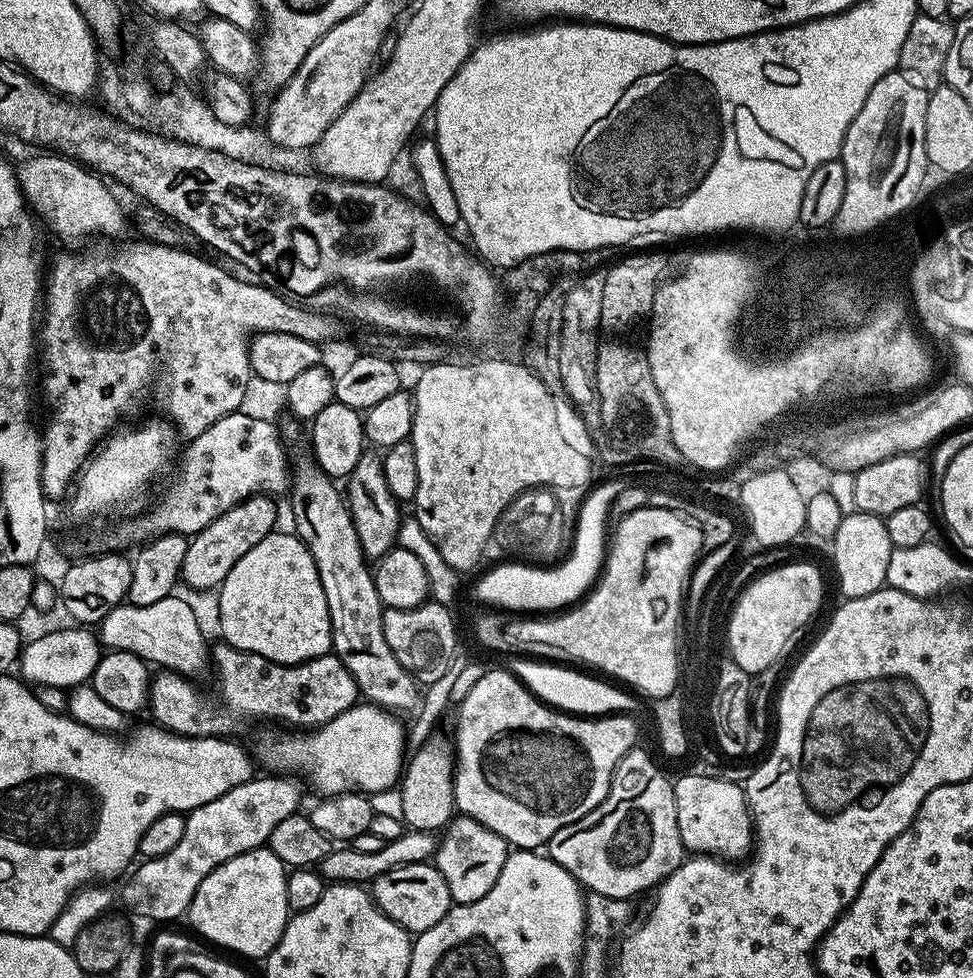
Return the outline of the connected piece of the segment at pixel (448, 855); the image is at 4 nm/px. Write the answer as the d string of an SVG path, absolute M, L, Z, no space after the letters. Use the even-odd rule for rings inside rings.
M460 814L451 819L443 829L436 845L434 863L442 878L446 878L446 886L450 886L453 901L458 904L478 902L490 891L490 886L498 882L498 874L502 874L502 866L506 866L506 858L510 845L494 830L482 826L474 818Z

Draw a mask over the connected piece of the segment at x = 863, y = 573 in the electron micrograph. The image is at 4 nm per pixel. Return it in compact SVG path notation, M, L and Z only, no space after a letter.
M851 511L839 523L831 546L833 548L834 568L838 576L838 586L845 599L865 597L887 583L886 571L890 566L890 558L894 547L886 531L885 519L865 512Z

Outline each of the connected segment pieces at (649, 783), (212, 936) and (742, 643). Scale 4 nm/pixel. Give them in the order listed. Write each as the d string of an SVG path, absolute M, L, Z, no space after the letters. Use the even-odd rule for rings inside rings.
M637 746L631 748L622 758L622 762L618 762L618 766L612 775L612 785L606 794L604 801L594 810L590 810L590 814L583 816L578 822L562 826L562 830L558 830L558 834L554 834L554 838L550 838L546 845L546 854L554 862L558 862L558 866L562 866L569 874L574 877L589 893L597 892L603 896L610 898L618 898L619 900L632 900L636 898L639 892L655 889L664 879L674 870L678 870L678 866L686 859L686 849L682 838L678 834L678 810L674 802L674 784L668 776L652 761L652 756L648 752L643 752L643 747Z
M266 846L255 848L246 854L238 854L238 858L230 858L230 862L222 862L218 870L206 874L202 886L198 886L198 894L194 894L190 902L186 920L192 923L191 931L197 937L205 936L210 943L217 944L212 945L217 949L229 948L230 951L237 952L232 953L237 957L249 956L257 962L263 961L282 938L284 928L290 919L290 909L286 902L287 881L286 866L280 861L278 854L274 854Z
M784 564L743 585L728 620L728 648L734 662L749 674L765 672L811 622L823 600L824 580L812 564Z

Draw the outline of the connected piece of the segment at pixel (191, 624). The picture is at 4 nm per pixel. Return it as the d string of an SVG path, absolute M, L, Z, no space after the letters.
M179 594L162 598L162 602L154 602L151 606L127 602L118 605L100 621L98 635L105 649L138 654L149 665L178 672L181 676L195 677L195 672L210 664L210 643L204 637L204 628L195 610Z

